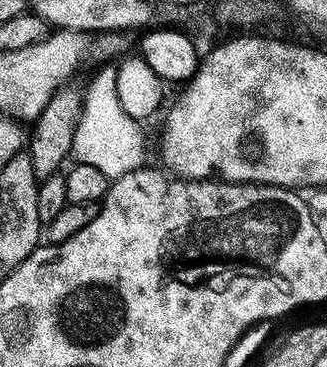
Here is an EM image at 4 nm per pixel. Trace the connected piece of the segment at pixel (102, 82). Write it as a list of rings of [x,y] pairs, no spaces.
[[[111,64],[104,65],[95,74],[91,87],[86,87],[83,95],[83,115],[75,124],[75,133],[71,136],[71,154],[75,162],[93,164],[93,168],[105,172],[108,180],[114,180],[125,176],[125,172],[133,172],[144,165],[147,154],[147,138],[143,135],[141,122],[129,116],[122,110],[121,101],[117,96],[115,87],[116,67]]]

